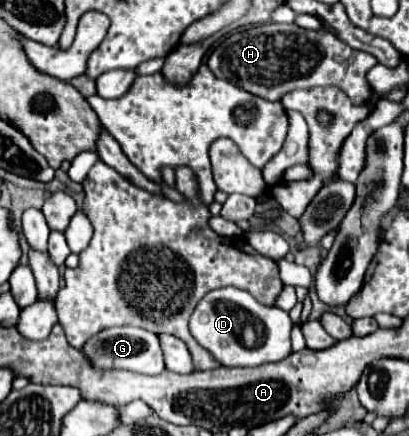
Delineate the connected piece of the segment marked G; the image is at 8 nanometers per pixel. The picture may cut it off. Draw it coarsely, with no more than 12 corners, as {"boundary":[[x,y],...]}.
{"boundary":[[114,326],[82,346],[98,370],[160,374],[158,336]]}

